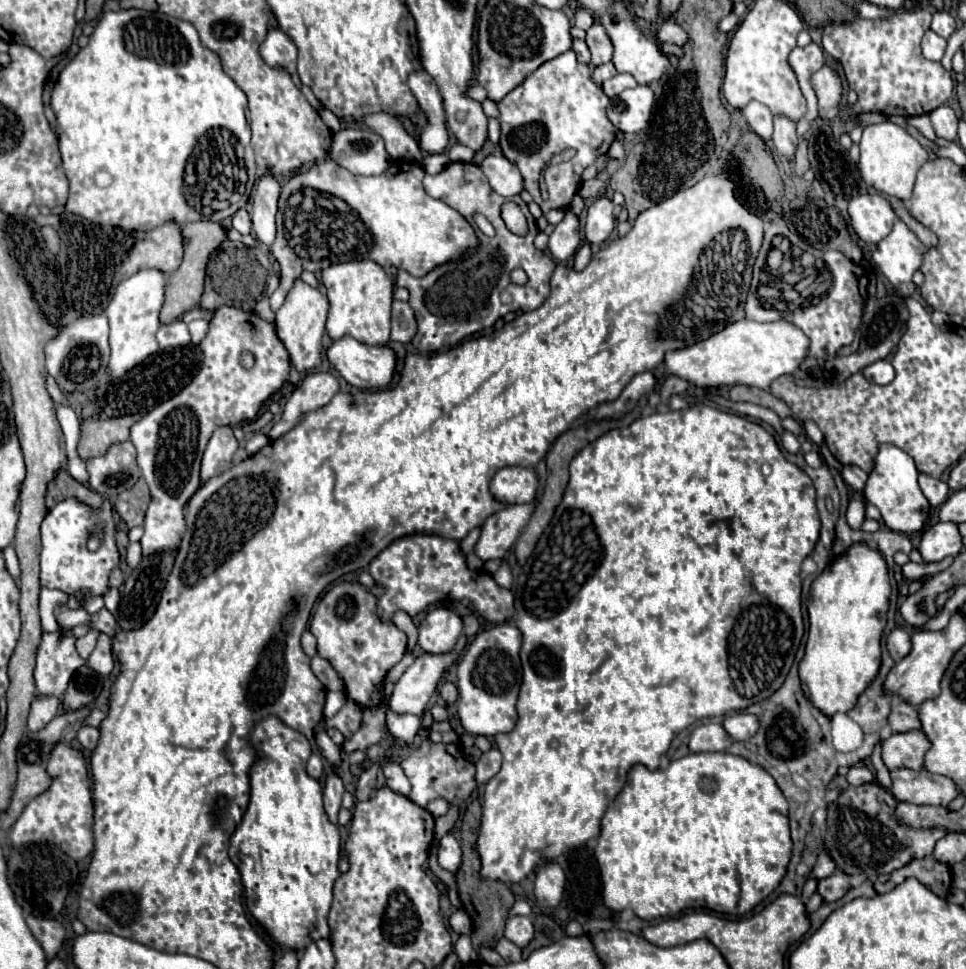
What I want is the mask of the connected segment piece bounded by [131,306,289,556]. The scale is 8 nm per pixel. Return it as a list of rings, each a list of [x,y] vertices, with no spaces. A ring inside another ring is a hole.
[[[221,306],[215,310],[213,320],[209,322],[209,332],[201,340],[201,352],[203,362],[199,374],[191,380],[189,386],[185,386],[177,396],[173,396],[153,408],[149,414],[145,414],[139,422],[131,428],[131,442],[137,450],[137,464],[141,468],[143,478],[147,480],[147,486],[151,490],[151,504],[145,514],[143,524],[143,554],[149,556],[153,552],[175,552],[181,536],[185,532],[185,520],[183,520],[183,508],[187,500],[197,492],[201,486],[199,480],[199,468],[201,468],[201,456],[205,452],[205,446],[213,434],[215,428],[225,424],[239,424],[239,422],[251,422],[257,418],[261,406],[267,402],[269,396],[273,396],[289,378],[289,354],[283,346],[283,342],[277,338],[277,332],[271,324],[261,320],[255,312],[243,312],[231,306]],[[251,352],[255,358],[253,368],[243,368],[241,354]]]

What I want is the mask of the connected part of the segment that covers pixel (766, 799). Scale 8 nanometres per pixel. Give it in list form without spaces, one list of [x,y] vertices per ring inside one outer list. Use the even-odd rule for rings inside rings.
[[[701,752],[701,754],[689,754],[685,758],[673,760],[667,770],[647,770],[641,764],[633,766],[623,792],[615,798],[615,802],[611,804],[611,808],[601,820],[601,834],[595,846],[595,858],[603,880],[605,906],[615,912],[629,908],[643,920],[675,916],[687,908],[707,908],[719,914],[733,914],[733,916],[741,916],[749,912],[753,906],[757,906],[765,896],[769,896],[775,890],[775,886],[781,882],[781,878],[787,872],[787,864],[791,860],[791,848],[793,848],[787,812],[789,812],[787,800],[781,794],[779,786],[775,784],[773,776],[767,774],[759,764],[751,764],[741,756],[733,756],[727,752]]]

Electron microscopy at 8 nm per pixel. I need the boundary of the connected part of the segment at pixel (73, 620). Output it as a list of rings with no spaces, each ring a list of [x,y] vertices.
[[[65,602],[55,608],[55,618],[57,618],[59,626],[65,630],[69,630],[71,624],[85,624],[91,620],[91,616],[85,610],[71,610]]]

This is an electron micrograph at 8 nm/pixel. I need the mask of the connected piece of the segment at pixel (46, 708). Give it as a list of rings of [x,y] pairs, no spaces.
[[[37,696],[31,704],[31,712],[29,712],[29,730],[31,732],[37,732],[41,730],[49,720],[55,718],[57,714],[57,708],[59,708],[59,698],[55,696]]]

